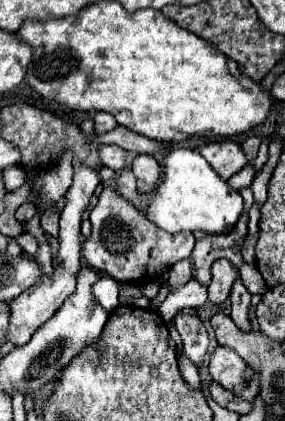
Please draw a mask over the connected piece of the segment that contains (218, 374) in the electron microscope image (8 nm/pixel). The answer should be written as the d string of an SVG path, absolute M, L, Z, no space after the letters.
M218 345L210 355L210 375L216 383L246 401L254 401L260 393L260 375L228 347Z

